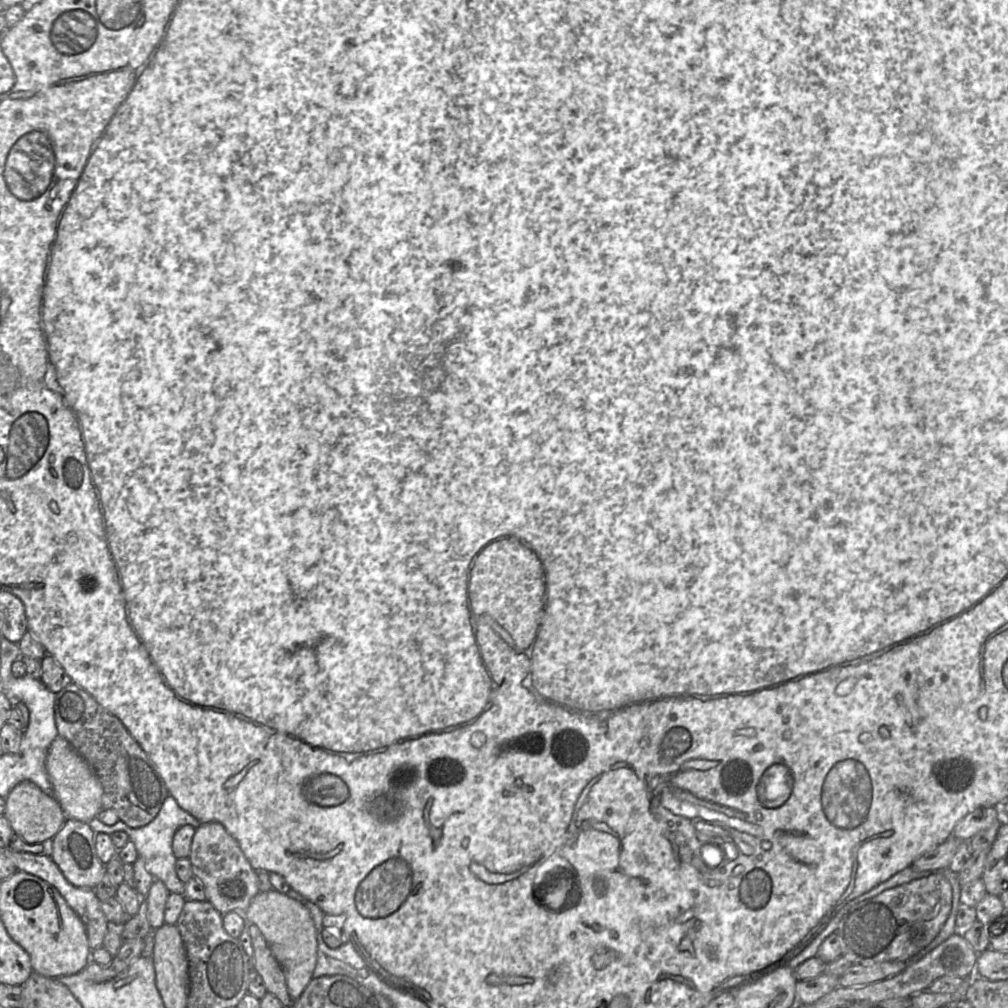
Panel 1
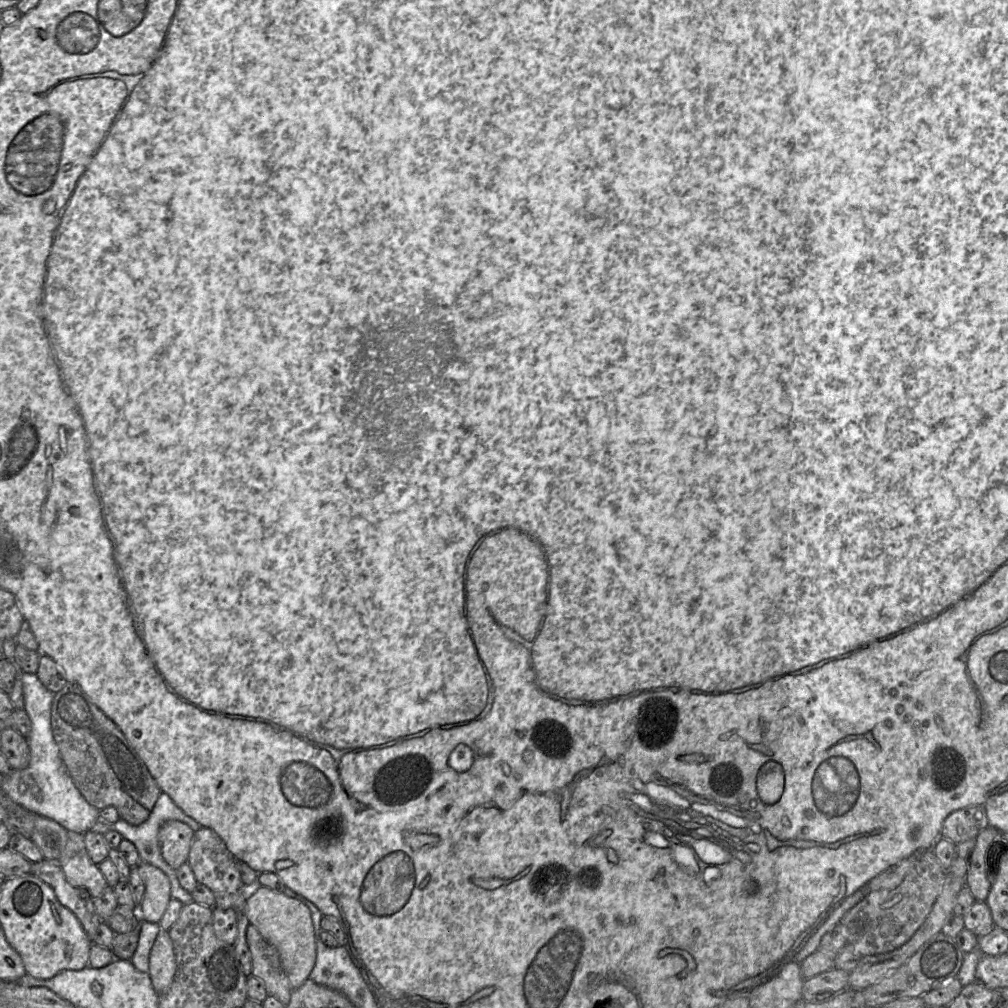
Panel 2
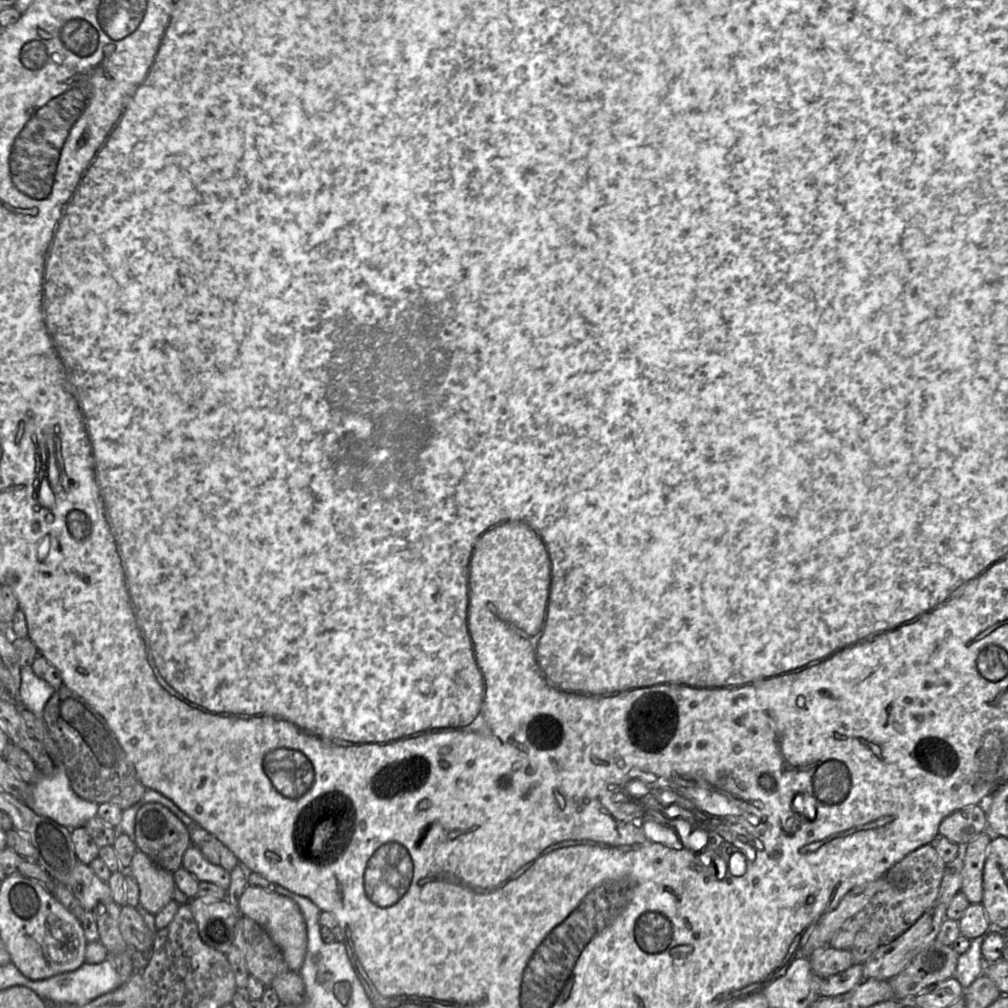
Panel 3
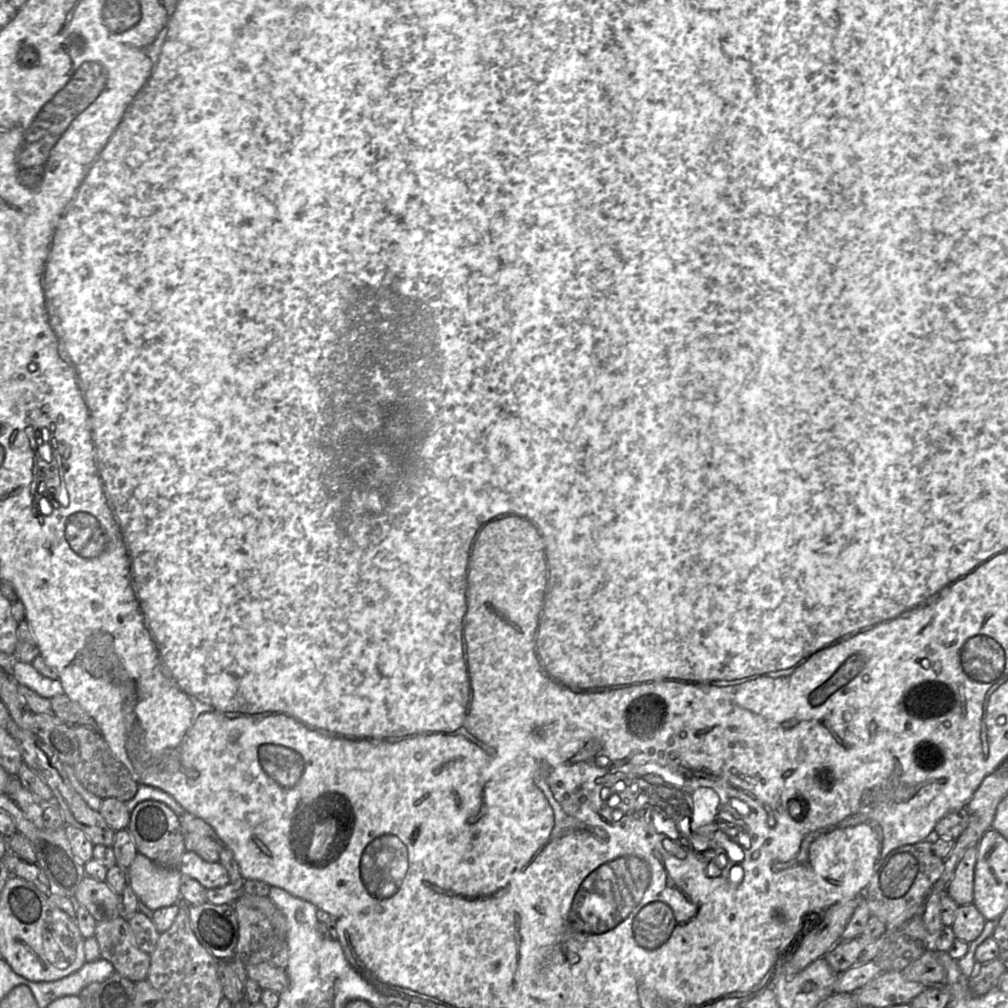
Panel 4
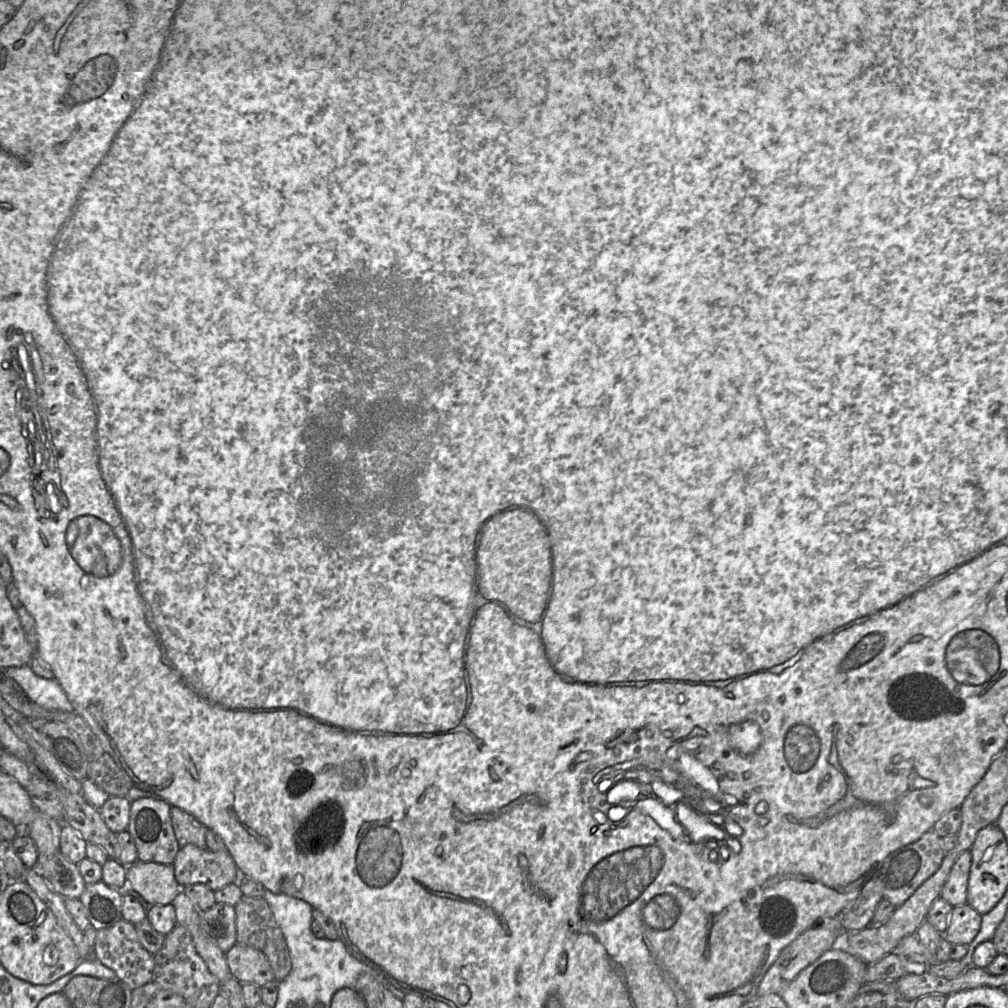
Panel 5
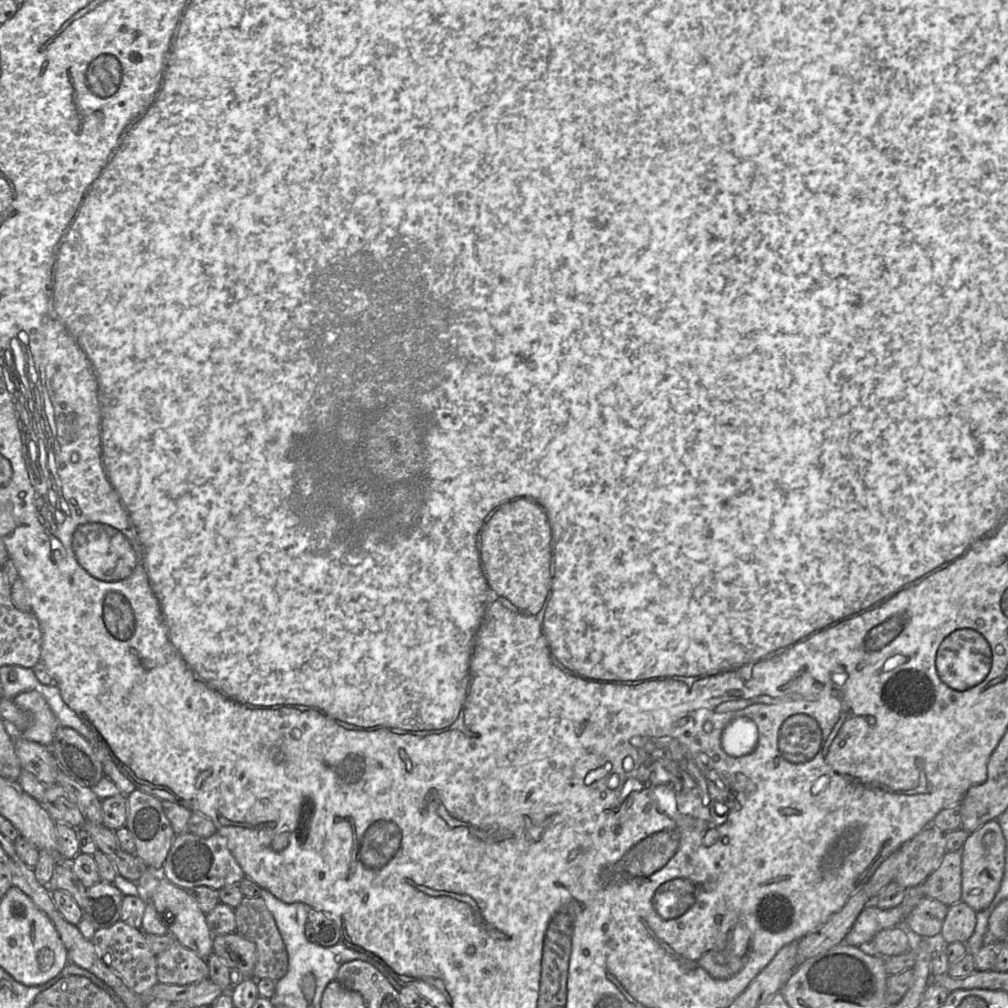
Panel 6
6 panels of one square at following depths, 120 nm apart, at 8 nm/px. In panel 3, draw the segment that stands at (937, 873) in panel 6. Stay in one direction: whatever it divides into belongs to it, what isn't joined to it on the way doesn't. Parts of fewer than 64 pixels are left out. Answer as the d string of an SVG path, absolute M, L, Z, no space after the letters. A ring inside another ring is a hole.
M985 831L962 848L961 855L964 865L960 891L965 894L967 900L972 904L982 902L983 869L992 836L1000 835L992 835Z

